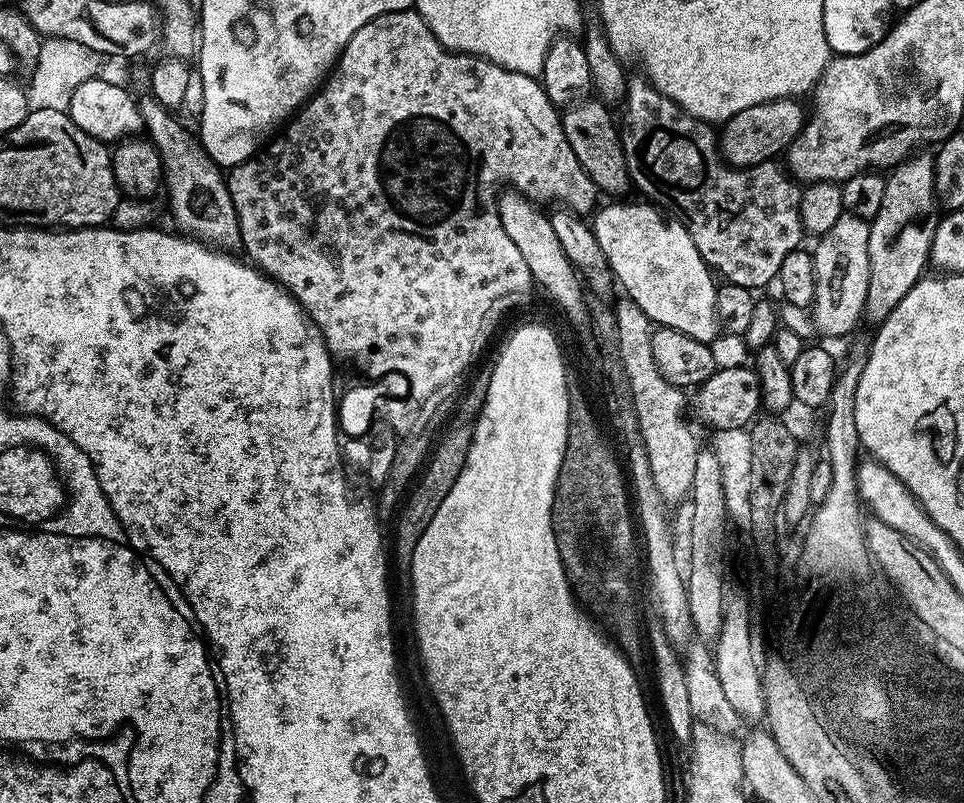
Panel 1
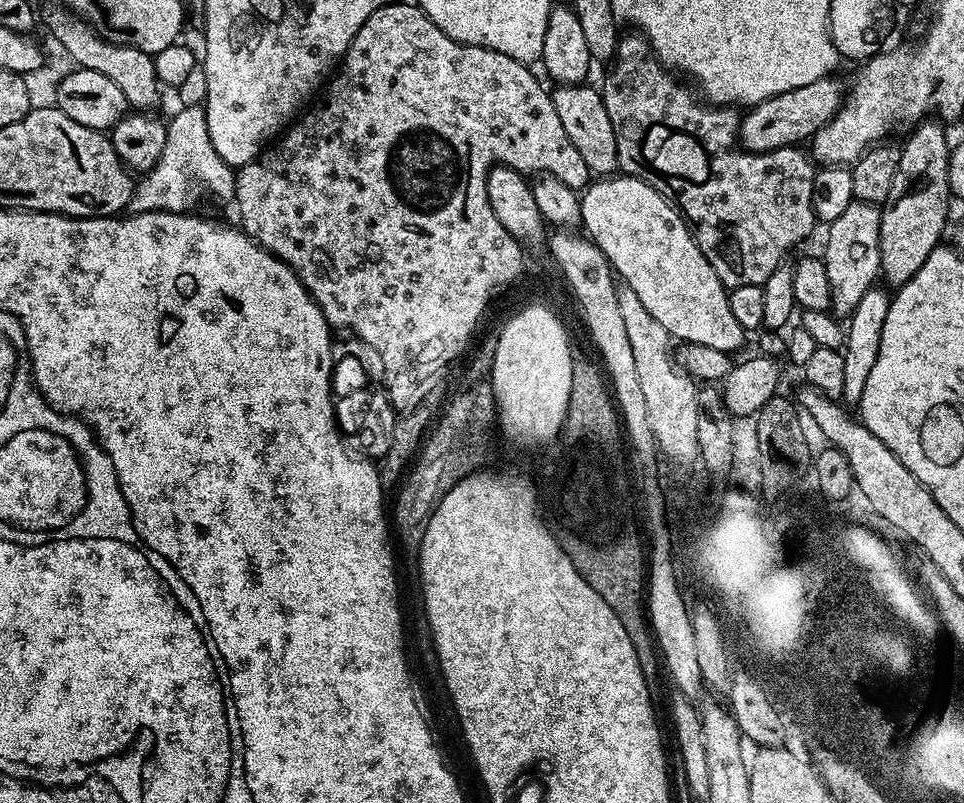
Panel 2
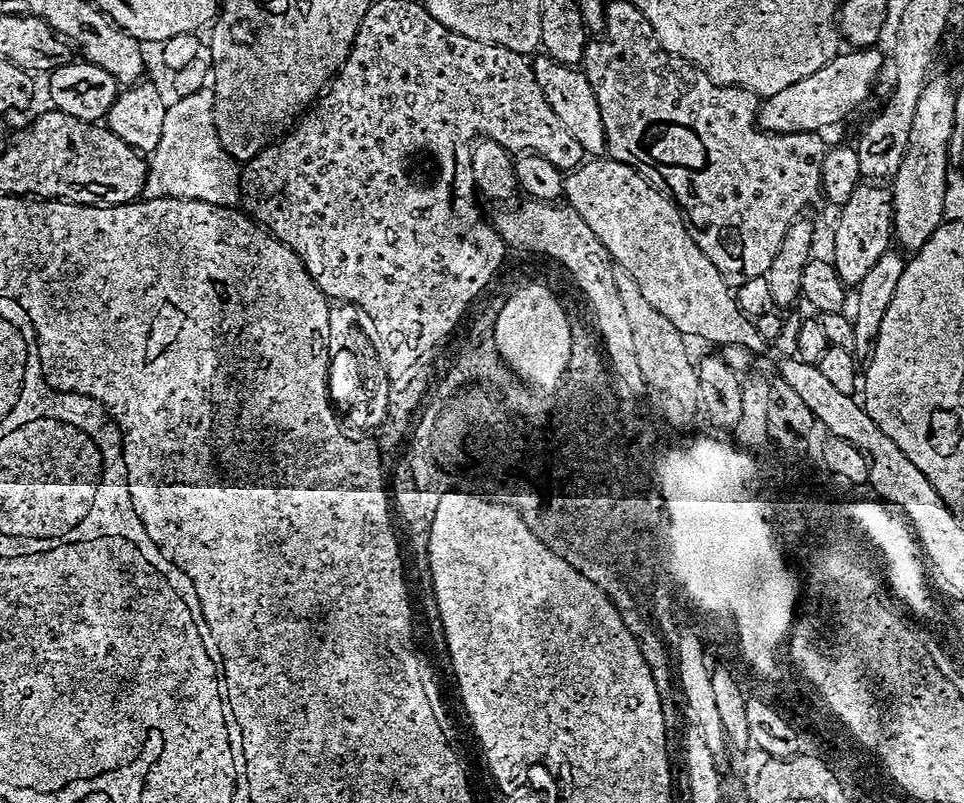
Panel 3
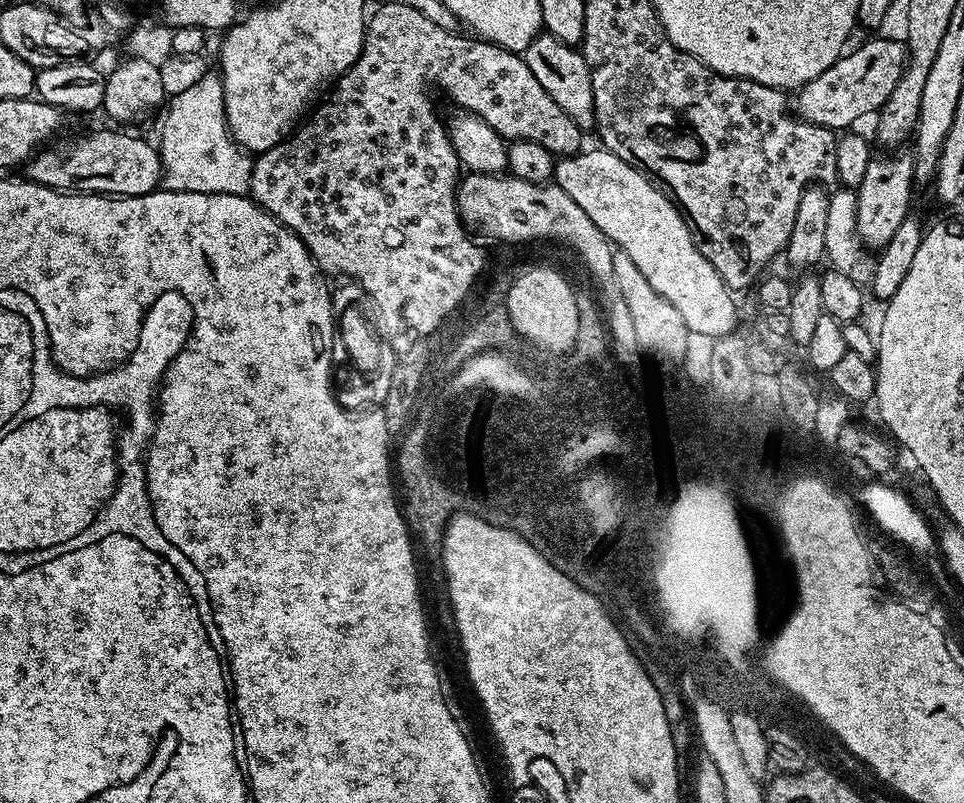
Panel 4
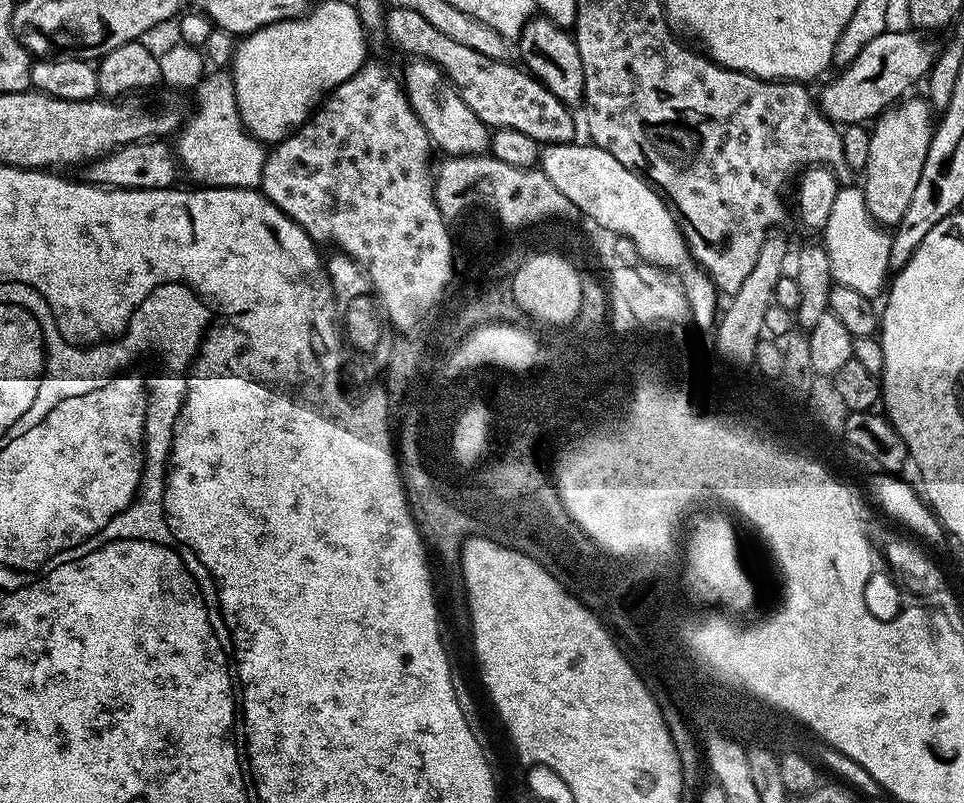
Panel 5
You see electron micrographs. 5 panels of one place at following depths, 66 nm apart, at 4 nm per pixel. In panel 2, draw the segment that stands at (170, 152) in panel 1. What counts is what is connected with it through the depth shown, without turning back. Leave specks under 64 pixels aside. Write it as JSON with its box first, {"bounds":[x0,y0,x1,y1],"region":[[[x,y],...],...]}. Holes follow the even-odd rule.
{"bounds":[38,2,160,112],"region":[[[48,2],[43,8],[41,6],[38,14],[41,25],[44,24],[47,28],[45,31],[64,45],[71,61],[77,67],[98,70],[100,74],[106,74],[122,90],[131,109],[138,112],[157,109],[159,107],[158,87],[160,83],[157,78],[155,59],[148,52],[102,39],[88,23],[63,3],[60,4]]]}

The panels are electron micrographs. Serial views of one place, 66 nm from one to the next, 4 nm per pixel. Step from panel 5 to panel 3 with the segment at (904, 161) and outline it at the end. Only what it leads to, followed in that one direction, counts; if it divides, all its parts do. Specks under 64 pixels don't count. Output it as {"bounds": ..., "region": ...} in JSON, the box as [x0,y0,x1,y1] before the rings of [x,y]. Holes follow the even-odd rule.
{"bounds":[830,182,893,286],"region":[[[862,182],[854,194],[850,194],[850,198],[839,205],[838,212],[840,217],[832,232],[830,259],[845,286],[855,286],[862,282],[862,278],[866,278],[870,266],[874,266],[874,262],[878,262],[878,258],[882,258],[882,254],[889,251],[893,243],[891,191],[876,182]]]}

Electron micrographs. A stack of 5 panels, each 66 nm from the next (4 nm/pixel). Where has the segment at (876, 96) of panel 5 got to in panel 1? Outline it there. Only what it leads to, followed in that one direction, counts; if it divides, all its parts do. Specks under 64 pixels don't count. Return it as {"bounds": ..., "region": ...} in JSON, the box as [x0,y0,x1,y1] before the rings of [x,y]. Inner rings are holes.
{"bounds":[719,98,806,168],"region":[[[796,98],[774,100],[770,104],[750,106],[734,114],[734,118],[723,125],[722,135],[719,137],[723,159],[733,168],[752,168],[755,164],[779,157],[779,152],[781,155],[788,149],[804,129],[806,108],[800,103]]]}

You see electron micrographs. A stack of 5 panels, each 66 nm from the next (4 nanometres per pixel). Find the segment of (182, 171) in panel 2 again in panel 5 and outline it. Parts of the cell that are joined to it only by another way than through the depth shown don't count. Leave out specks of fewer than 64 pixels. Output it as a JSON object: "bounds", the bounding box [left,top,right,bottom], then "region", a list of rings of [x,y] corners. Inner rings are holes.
{"bounds":[174,71,267,188],"region":[[[209,71],[202,81],[195,87],[196,100],[194,113],[177,135],[178,144],[174,146],[177,159],[184,167],[190,170],[191,176],[196,182],[205,187],[216,188],[255,188],[260,185],[262,170],[267,160],[267,149],[260,141],[249,135],[241,122],[237,112],[237,100],[234,94],[232,75],[229,71]]]}

